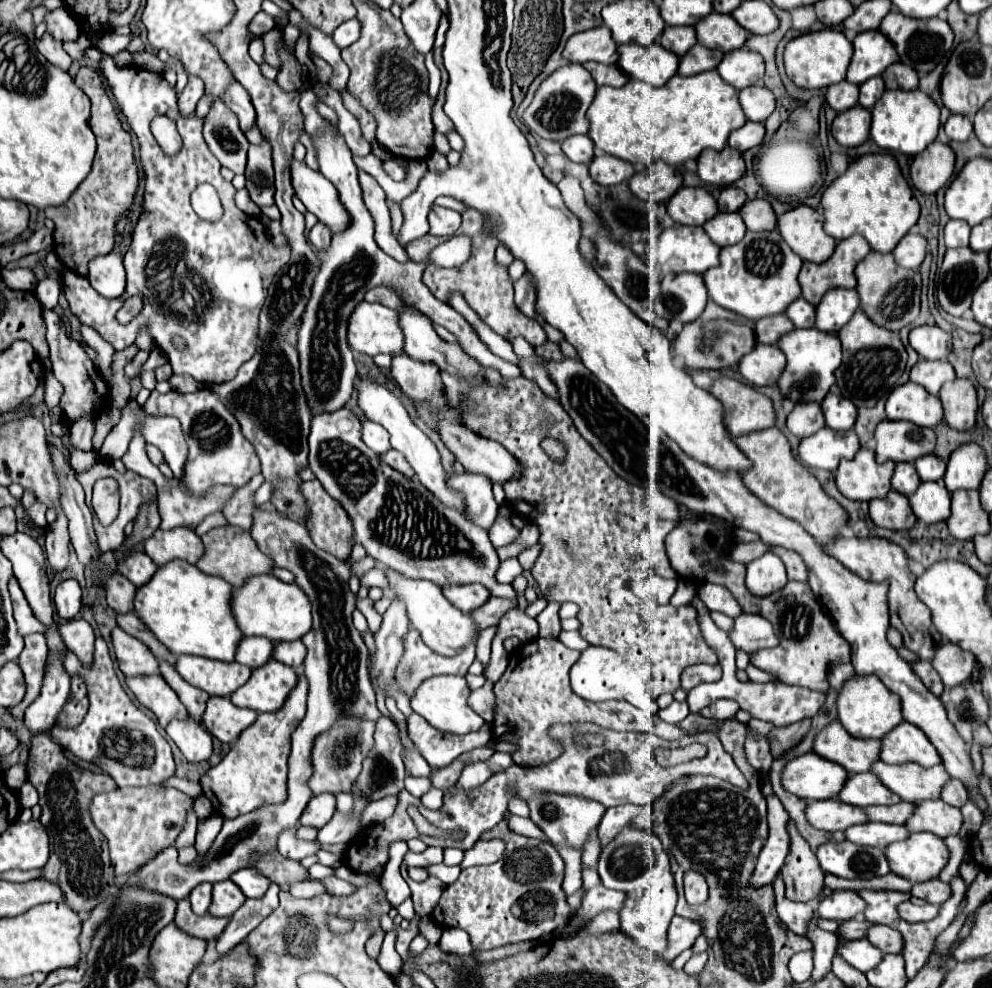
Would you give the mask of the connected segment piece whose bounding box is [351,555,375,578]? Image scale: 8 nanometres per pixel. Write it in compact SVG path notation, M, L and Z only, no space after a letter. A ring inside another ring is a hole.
M367 555L364 559L359 562L356 562L352 565L352 572L360 578L364 573L371 570L375 565L375 560Z

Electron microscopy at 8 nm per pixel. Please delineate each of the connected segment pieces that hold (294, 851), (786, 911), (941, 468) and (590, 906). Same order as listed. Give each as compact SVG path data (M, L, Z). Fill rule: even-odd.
M293 826L293 830L285 830L285 834L281 834L281 838L277 840L277 848L283 856L287 858L295 858L295 860L301 860L305 856L311 856L311 854L317 854L321 850L321 844L317 840L313 842L307 842L307 840L299 840L297 838L297 828L299 826Z
M777 876L775 884L775 896L777 896L777 912L781 916L781 922L793 930L795 934L805 936L807 932L807 920L815 910L815 902L807 902L807 904L799 904L799 902L791 902L785 898L785 884L783 878Z
M927 454L927 456L915 460L915 468L917 468L921 480L925 480L925 482L935 480L937 482L937 480L941 480L945 476L947 464L945 464L945 460L937 458L935 454Z
M583 868L583 886L587 892L583 896L581 908L577 910L577 924L587 924L601 912L619 912L625 906L625 892L605 888L599 882L599 874L595 868Z

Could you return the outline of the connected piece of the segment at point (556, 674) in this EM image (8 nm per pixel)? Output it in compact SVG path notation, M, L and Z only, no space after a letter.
M535 638L517 650L509 654L509 666L505 674L495 682L495 696L497 696L497 712L495 712L495 722L493 722L493 738L495 740L507 740L507 742L517 742L521 748L519 752L513 754L513 760L519 766L529 766L529 764L547 764L549 760L557 758L561 752L561 746L549 738L549 728L553 724L573 724L573 722L593 722L601 728L609 730L631 730L631 732L651 732L659 730L659 726L669 726L663 722L659 716L647 716L643 710L635 706L627 706L625 702L587 702L579 698L571 686L569 686L569 670L571 666L579 660L579 652L563 646L557 638Z

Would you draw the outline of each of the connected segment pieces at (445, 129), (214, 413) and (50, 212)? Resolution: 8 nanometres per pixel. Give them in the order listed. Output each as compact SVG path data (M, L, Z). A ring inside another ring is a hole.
M441 74L441 88L437 94L437 102L433 106L433 124L435 124L435 132L441 134L449 134L453 128L453 122L445 116L443 112L443 104L445 104L445 88L447 88L447 74Z
M201 388L193 394L179 394L175 390L159 394L157 390L153 390L149 400L145 402L145 410L179 418L185 442L189 446L185 474L179 478L179 482L191 494L207 494L213 486L241 488L247 486L255 474L261 472L259 458L247 438L243 438L237 420L207 388Z
M81 66L75 84L89 96L91 100L91 130L97 136L97 154L93 160L93 170L89 176L79 184L73 196L67 200L65 206L47 208L45 216L55 222L55 254L61 264L81 276L87 276L87 266L95 256L109 254L115 244L115 222L127 214L133 206L137 186L139 186L139 172L133 156L131 136L123 130L119 116L115 112L113 102L107 96L103 76L89 68Z

